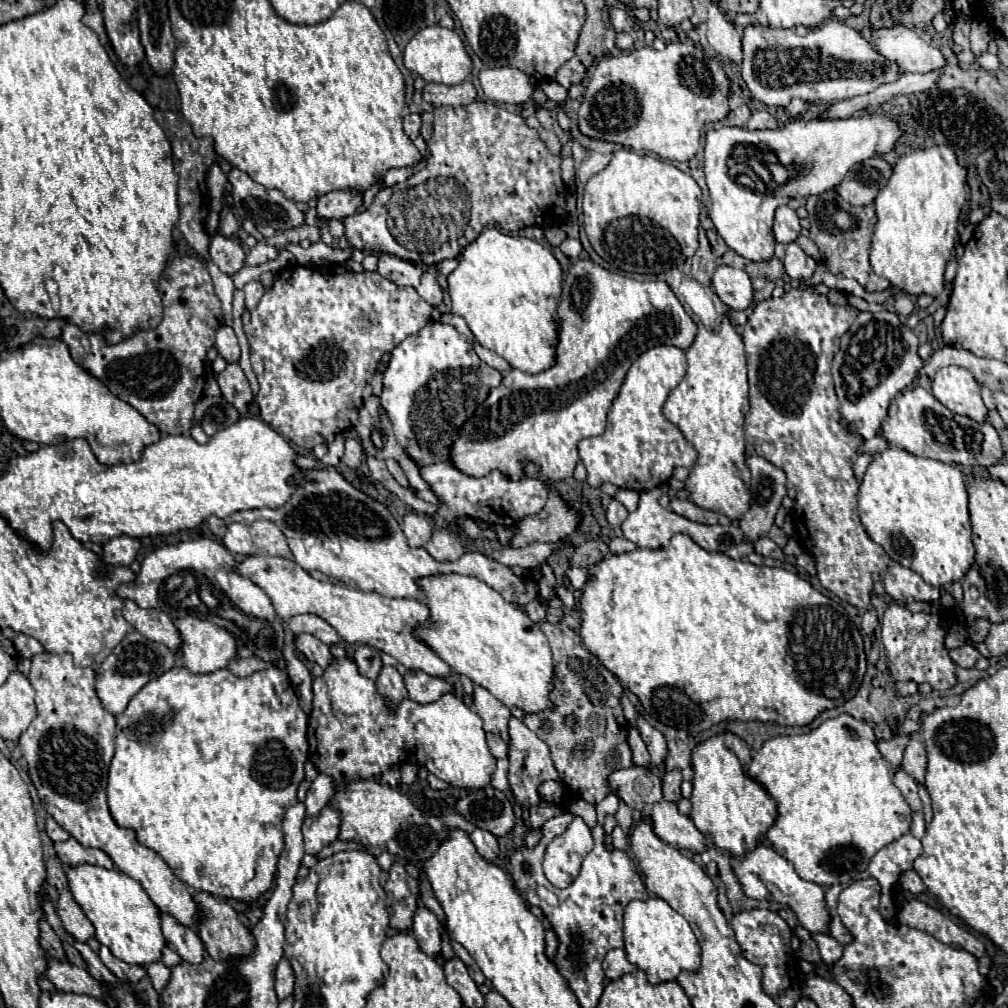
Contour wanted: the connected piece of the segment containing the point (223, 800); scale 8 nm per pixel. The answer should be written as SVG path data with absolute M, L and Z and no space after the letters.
M175 666L163 672L159 678L147 682L129 702L123 714L117 716L117 740L115 740L115 756L109 766L109 784L107 784L107 800L109 810L115 822L123 828L133 828L137 832L137 840L161 854L167 866L193 890L203 890L221 898L235 900L255 900L263 892L267 892L273 884L277 860L283 850L283 828L281 820L285 808L297 802L297 788L303 782L303 764L307 760L307 714L301 710L299 700L295 696L293 686L289 684L289 676L285 670L277 666L269 666L259 670L247 678L233 676L227 668L209 674L193 674L185 666Z

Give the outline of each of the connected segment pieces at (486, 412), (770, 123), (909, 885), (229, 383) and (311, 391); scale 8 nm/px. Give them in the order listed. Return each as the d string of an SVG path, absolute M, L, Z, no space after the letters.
M579 260L569 268L555 318L559 324L559 334L553 366L535 376L511 368L503 376L503 382L489 392L485 404L481 404L481 408L477 408L477 412L461 426L461 432L457 432L457 440L453 442L453 466L459 472L481 478L493 470L501 470L505 476L509 476L509 480L521 480L521 476L525 476L523 460L529 460L537 466L537 478L549 484L573 476L579 460L577 442L581 438L599 436L605 432L611 402L623 384L627 370L641 356L641 352L659 344L673 344L687 350L697 332L695 322L689 318L665 282L637 282L628 276L605 270L591 260Z
M753 112L749 122L747 122L749 130L763 130L763 128L777 128L775 118L769 112Z
M914 869L904 872L899 878L899 883L904 890L909 891L914 895L927 893L928 895L933 896L929 892L924 892L926 891L926 886Z
M239 362L227 364L227 368L221 374L217 374L217 384L223 392L223 398L229 404L233 404L241 416L245 416L249 402L253 400L253 392L251 392L249 380L245 378Z
M295 264L295 266L287 266L283 268L277 276L275 276L275 282L273 282L273 288L267 290L263 294L263 298L259 300L257 308L251 312L251 322L245 326L245 334L247 334L247 340L249 340L249 348L251 348L251 366L253 366L253 372L257 374L257 380L259 380L259 392L255 396L257 404L259 404L259 416L275 430L279 432L281 436L289 438L297 448L301 450L313 450L315 444L321 444L321 442L333 442L333 436L339 434L339 432L345 432L347 428L355 426L357 424L357 412L363 404L363 388L365 384L373 378L373 374L377 372L377 362L381 360L381 356L385 352L391 352L395 348L395 344L401 344L407 336L419 332L429 320L431 320L431 304L427 304L415 288L411 286L397 286L393 284L391 280L383 278L379 272L351 272L347 270L345 266L339 266L339 264L331 264L331 266L301 266L301 264Z

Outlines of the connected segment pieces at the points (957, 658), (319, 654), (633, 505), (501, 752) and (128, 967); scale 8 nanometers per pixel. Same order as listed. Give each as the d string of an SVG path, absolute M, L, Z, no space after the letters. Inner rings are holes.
M961 646L961 648L955 648L949 652L951 660L957 664L957 666L963 666L963 668L973 668L975 662L981 658L981 654L977 652L975 646Z
M299 634L295 638L295 646L297 646L297 650L301 650L307 656L309 662L317 662L321 668L327 668L335 660L329 646L311 634Z
M619 489L619 492L614 496L616 500L619 500L627 509L629 513L633 512L637 508L637 492L629 489Z
M487 734L487 746L495 758L507 758L507 744L493 734Z
M101 946L101 950L99 950L99 958L101 958L101 962L103 962L119 980L137 982L137 980L141 980L141 978L145 976L145 966L127 964L127 962L123 962L123 960L117 960L117 958L109 952L109 948L105 948L105 946Z

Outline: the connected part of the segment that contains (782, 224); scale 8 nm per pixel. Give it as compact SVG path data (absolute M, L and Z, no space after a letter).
M779 206L775 212L775 224L773 224L775 240L781 244L791 244L799 236L799 232L801 232L801 226L795 210L791 210L789 206Z

